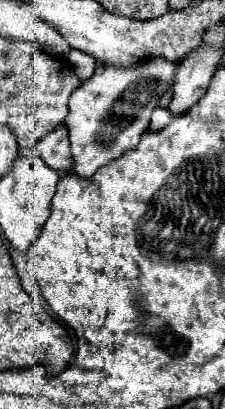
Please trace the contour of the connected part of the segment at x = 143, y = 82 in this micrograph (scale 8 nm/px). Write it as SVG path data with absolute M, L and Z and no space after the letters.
M143 58L129 66L99 68L89 80L71 94L69 114L65 124L69 128L69 142L73 154L73 170L89 178L97 168L137 146L139 136L149 128L151 112L167 88L173 86L179 62L165 58Z

